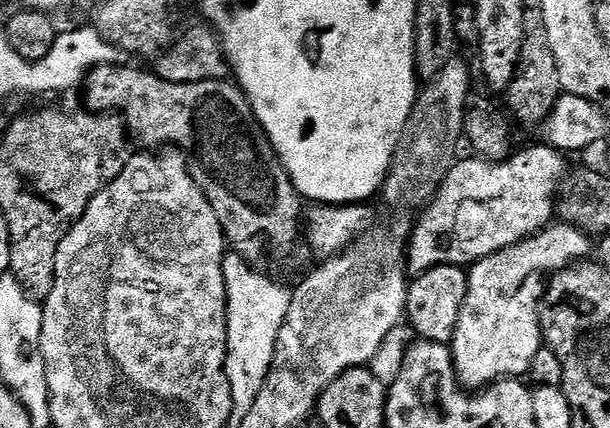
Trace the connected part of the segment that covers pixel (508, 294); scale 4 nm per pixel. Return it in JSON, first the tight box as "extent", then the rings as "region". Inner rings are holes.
{"extent":[450,223,594,390],"region":[[[553,223],[521,244],[477,260],[467,269],[466,302],[450,345],[457,381],[465,389],[483,390],[498,380],[528,376],[530,362],[542,347],[540,305],[546,281],[573,262],[583,261],[594,248],[579,227],[568,224]]]}

